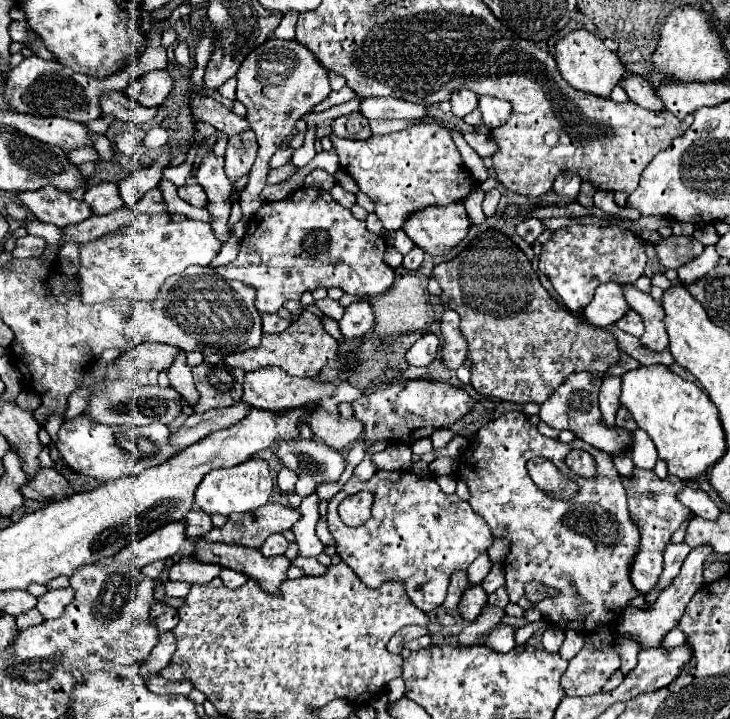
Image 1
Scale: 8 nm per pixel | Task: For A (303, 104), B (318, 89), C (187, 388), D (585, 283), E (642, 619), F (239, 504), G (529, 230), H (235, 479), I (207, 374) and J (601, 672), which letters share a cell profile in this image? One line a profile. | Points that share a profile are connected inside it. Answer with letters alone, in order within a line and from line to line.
A B
C
D
E
F H
G
I
J

